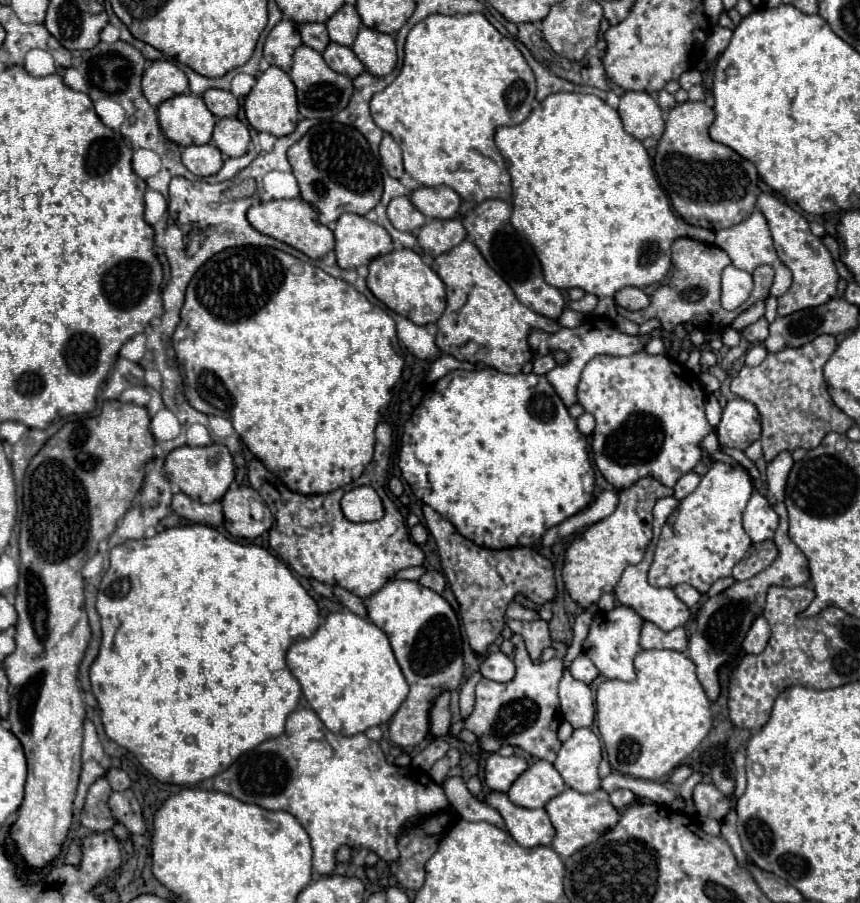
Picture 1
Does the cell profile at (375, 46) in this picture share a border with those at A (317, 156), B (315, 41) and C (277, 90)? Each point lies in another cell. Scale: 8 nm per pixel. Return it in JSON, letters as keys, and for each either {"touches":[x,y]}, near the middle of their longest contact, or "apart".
{"A":"apart","B":"apart","C":"apart"}

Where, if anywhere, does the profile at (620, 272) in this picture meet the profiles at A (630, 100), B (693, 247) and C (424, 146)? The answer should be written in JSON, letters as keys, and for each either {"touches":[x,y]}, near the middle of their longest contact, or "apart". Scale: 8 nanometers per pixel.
{"A":{"touches":[625,129]},"B":{"touches":[670,254]},"C":{"touches":[501,152]}}

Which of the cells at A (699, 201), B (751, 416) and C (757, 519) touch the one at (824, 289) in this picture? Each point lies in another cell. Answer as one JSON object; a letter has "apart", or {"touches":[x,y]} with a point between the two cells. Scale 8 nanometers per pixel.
{"A":{"touches":[756,199]},"B":"apart","C":"apart"}

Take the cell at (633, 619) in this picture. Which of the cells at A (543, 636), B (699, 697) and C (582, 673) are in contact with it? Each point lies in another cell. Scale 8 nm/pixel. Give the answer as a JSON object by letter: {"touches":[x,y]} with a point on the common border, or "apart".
{"A":"apart","B":{"touches":[634,671]},"C":{"touches":[593,663]}}

